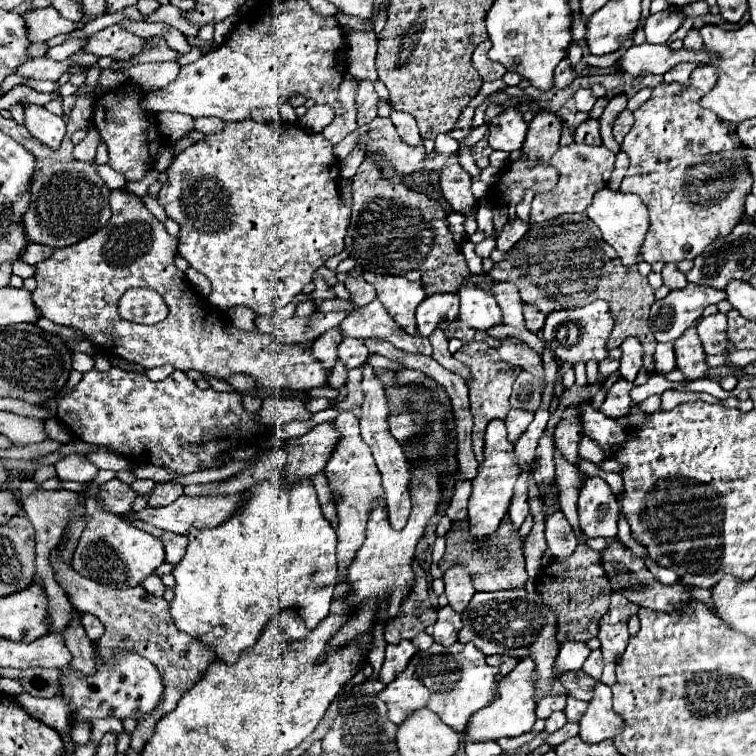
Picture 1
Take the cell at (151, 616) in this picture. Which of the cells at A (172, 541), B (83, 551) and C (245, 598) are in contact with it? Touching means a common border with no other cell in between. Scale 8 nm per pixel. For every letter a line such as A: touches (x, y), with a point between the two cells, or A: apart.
A: apart
B: touches (99, 582)
C: touches (190, 635)

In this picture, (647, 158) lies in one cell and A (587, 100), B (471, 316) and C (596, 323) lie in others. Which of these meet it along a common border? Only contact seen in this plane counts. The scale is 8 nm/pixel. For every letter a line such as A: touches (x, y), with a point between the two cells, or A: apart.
A: apart
B: apart
C: apart

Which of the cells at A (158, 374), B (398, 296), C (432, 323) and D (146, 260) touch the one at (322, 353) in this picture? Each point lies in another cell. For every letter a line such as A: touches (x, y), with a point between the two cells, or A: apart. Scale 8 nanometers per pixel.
A: apart
B: apart
C: apart
D: touches (323, 363)

